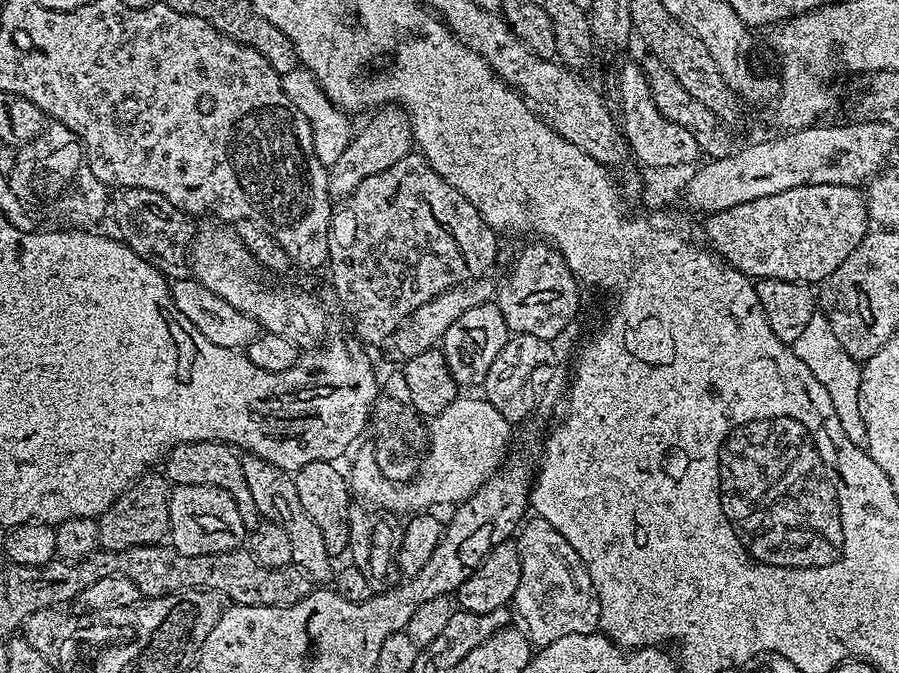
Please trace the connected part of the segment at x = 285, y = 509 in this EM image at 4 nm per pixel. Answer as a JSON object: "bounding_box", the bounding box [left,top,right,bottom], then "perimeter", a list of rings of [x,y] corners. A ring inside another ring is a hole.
{"bounding_box":[240,454,333,582],"perimeter":[[[251,454],[240,456],[242,474],[246,474],[246,486],[250,486],[250,495],[254,497],[254,506],[258,506],[261,517],[269,524],[282,526],[286,534],[290,534],[290,543],[294,558],[292,564],[301,568],[313,582],[328,582],[333,579],[333,553],[326,550],[326,542],[322,539],[322,530],[318,530],[318,522],[306,514],[302,502],[298,498],[298,486],[293,473],[274,466],[274,462],[266,462],[266,458],[258,458]]]}

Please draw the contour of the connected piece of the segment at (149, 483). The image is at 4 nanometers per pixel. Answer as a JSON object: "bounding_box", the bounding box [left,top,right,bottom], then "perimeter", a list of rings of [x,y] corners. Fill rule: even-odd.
{"bounding_box":[98,470,169,552],"perimeter":[[[156,470],[145,472],[98,518],[100,548],[106,552],[121,552],[134,546],[161,543],[168,534],[169,491],[167,476]]]}

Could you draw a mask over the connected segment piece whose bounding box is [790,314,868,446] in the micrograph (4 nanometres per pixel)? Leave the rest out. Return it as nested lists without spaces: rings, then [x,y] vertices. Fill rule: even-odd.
[[[822,314],[812,316],[808,325],[802,329],[802,334],[794,338],[790,347],[794,354],[798,354],[798,358],[802,358],[810,374],[814,374],[814,378],[818,378],[822,386],[826,386],[826,394],[830,394],[830,402],[834,402],[838,422],[842,422],[842,430],[846,430],[846,438],[850,438],[850,442],[855,444],[867,445],[866,422],[862,418],[862,406],[858,406],[861,365],[854,358],[850,358],[846,350],[842,350],[842,342],[838,342],[828,319]]]

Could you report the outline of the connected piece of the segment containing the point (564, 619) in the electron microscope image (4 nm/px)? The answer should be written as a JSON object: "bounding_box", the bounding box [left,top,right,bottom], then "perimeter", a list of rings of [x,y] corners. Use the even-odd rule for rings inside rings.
{"bounding_box":[514,515,600,649],"perimeter":[[[538,515],[523,521],[519,536],[522,578],[518,578],[514,612],[516,608],[520,615],[519,623],[529,641],[537,649],[542,649],[550,646],[550,642],[558,642],[558,638],[566,638],[566,634],[597,631],[600,626],[600,603],[596,588],[590,582],[590,574],[582,558],[578,558],[574,546],[570,546],[570,542],[566,542],[566,538],[550,526],[550,522]]]}

